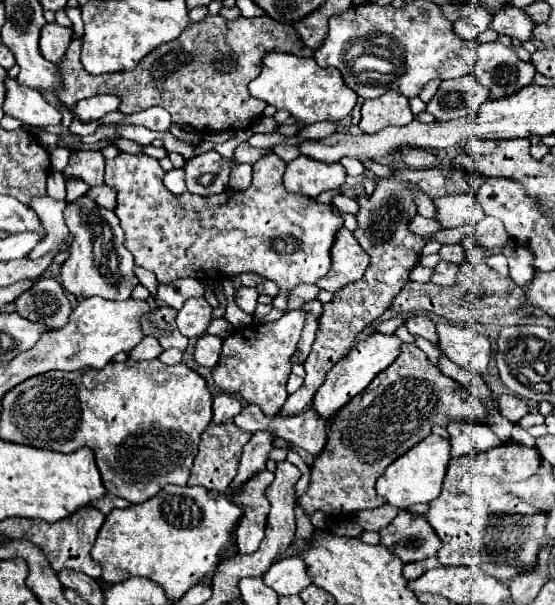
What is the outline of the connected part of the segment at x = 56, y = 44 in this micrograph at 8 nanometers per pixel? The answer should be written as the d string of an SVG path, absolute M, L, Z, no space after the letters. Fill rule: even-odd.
M46 23L40 37L40 53L44 59L52 63L60 63L64 59L64 53L72 41L72 29L62 27L58 23Z

